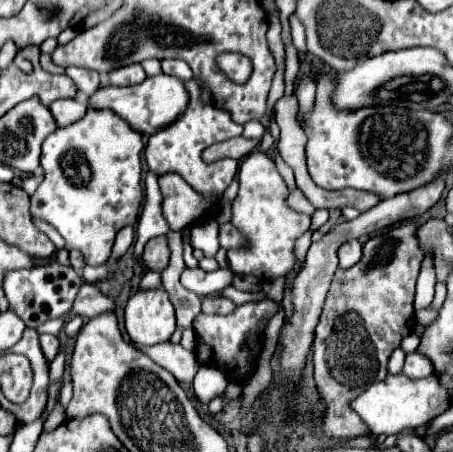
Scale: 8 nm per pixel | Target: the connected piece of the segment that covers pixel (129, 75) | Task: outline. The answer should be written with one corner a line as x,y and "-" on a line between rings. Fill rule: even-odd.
139,63
135,65
129,65
129,67
121,67
121,69
115,69
109,73
109,83
111,85
135,85
135,83
141,83
145,79
145,71

